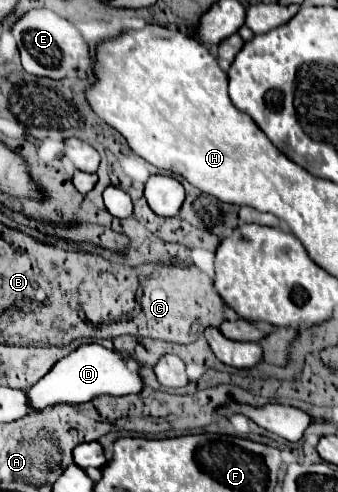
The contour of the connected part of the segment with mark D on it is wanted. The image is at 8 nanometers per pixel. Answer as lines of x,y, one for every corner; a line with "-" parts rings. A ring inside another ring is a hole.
97,343
81,345
77,351
61,359
53,365
53,369
37,381
29,391
31,399
39,403
39,407
49,407
57,403
85,403
99,395
131,395
139,393
143,387
143,381
137,371
131,371
127,367
127,361
121,353
109,351

